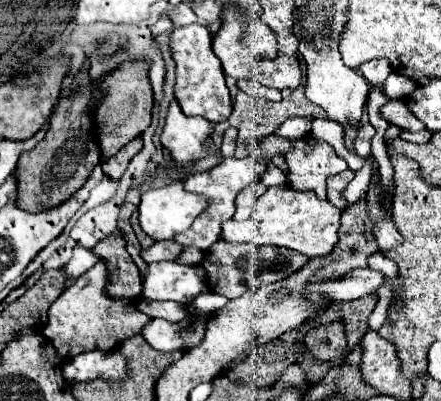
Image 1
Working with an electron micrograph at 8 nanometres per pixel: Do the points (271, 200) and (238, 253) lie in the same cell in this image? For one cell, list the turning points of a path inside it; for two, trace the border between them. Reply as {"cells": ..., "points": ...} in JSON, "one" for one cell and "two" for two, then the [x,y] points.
{"cells":"two","points":[[220,239],[234,243],[248,242],[254,245],[273,245],[290,248],[308,256],[310,259]]}

